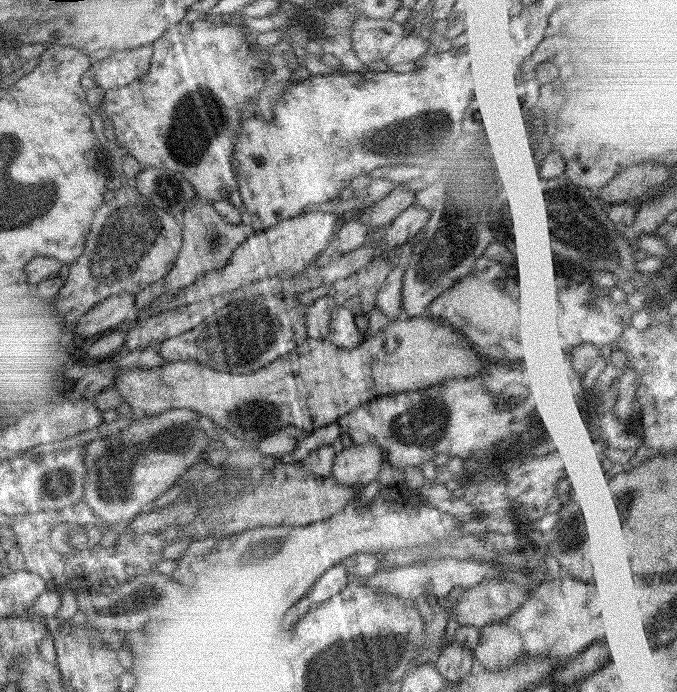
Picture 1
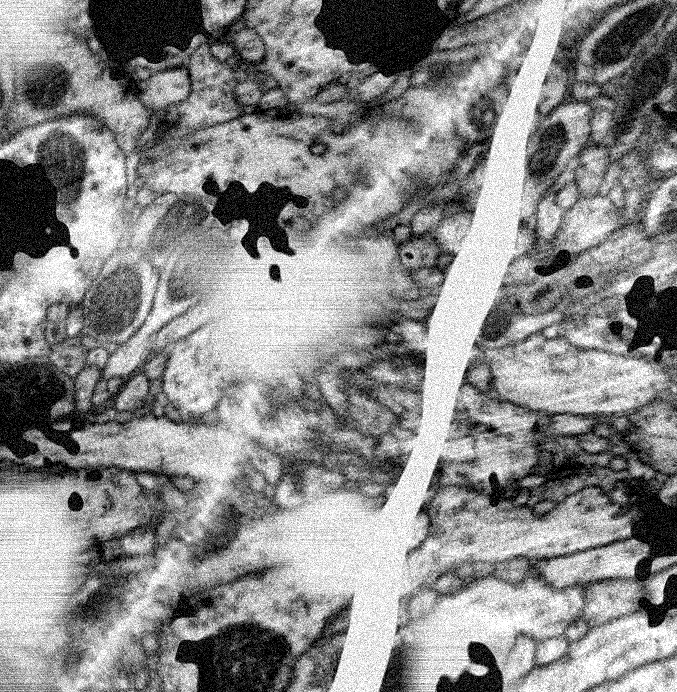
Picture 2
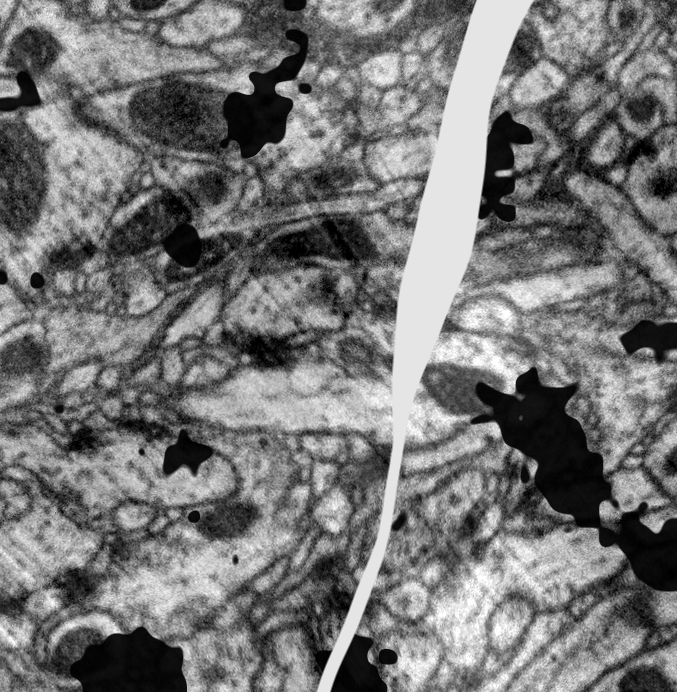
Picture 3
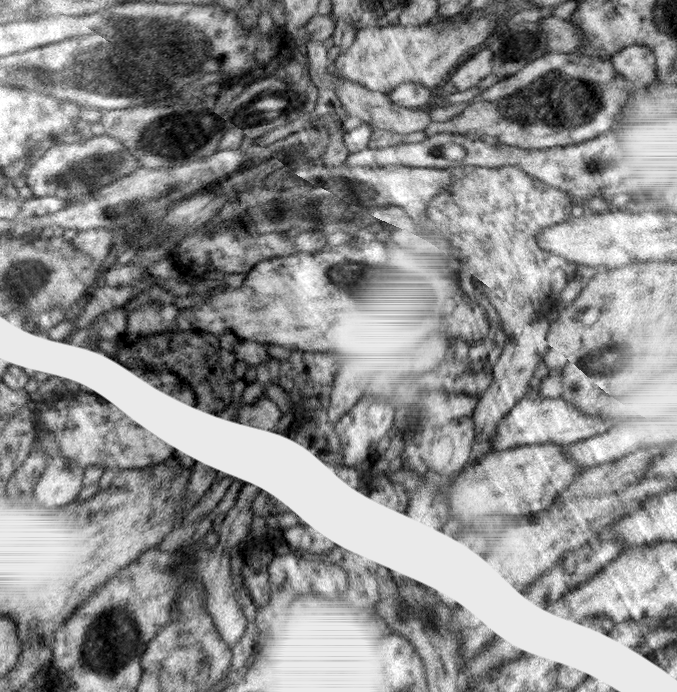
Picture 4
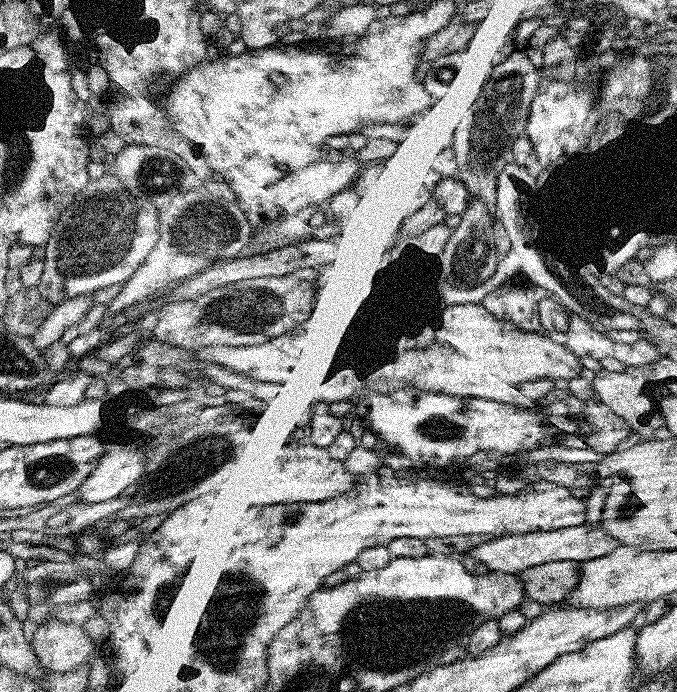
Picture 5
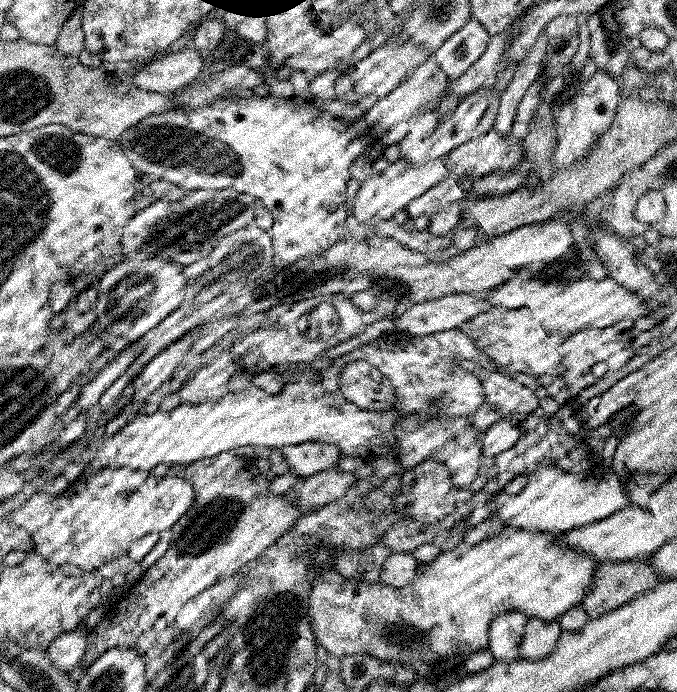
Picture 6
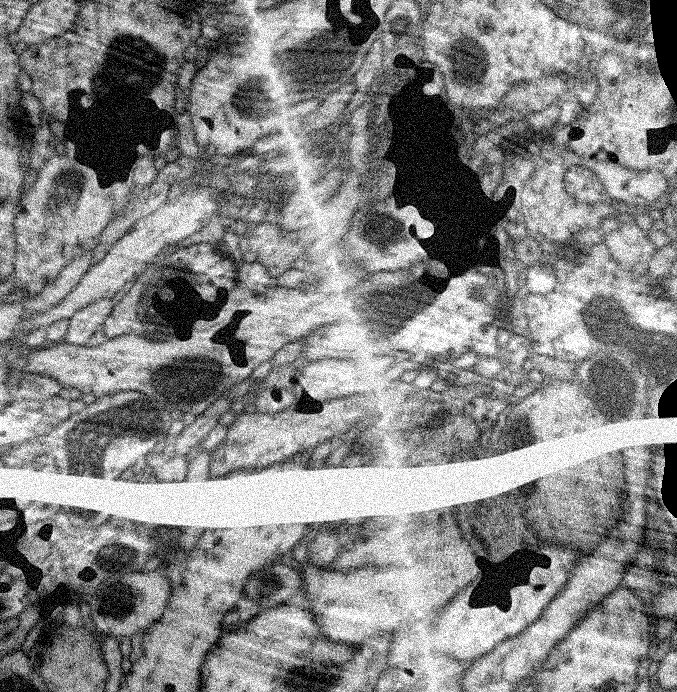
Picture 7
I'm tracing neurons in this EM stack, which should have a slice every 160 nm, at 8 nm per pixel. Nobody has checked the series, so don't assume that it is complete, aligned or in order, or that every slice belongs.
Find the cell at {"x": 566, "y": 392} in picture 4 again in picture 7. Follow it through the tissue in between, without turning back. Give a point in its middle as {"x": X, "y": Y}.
{"x": 567, "y": 476}

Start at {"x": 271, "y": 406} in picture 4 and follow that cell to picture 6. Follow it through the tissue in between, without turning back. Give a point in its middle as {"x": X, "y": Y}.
{"x": 325, "y": 488}

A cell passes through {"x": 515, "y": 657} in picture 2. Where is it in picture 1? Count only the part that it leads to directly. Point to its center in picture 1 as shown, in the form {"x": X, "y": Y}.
{"x": 423, "y": 684}

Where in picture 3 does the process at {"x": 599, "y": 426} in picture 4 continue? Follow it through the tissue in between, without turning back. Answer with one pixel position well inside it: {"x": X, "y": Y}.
{"x": 628, "y": 493}

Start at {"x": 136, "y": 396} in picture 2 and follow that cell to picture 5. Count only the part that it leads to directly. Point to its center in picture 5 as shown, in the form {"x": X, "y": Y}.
{"x": 68, "y": 391}

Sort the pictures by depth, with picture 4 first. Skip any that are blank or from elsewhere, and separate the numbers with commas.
4, 3, 6, 2, 5, 1, 7

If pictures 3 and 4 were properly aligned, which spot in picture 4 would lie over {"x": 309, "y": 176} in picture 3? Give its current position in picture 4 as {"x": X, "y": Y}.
{"x": 272, "y": 96}

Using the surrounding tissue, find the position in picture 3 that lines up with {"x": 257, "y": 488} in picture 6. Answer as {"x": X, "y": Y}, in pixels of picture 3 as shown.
{"x": 295, "y": 481}

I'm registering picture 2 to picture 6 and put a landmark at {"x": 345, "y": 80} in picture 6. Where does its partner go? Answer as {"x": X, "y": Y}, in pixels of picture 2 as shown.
{"x": 328, "y": 102}

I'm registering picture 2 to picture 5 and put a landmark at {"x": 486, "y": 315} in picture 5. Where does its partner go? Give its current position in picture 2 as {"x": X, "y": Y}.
{"x": 534, "y": 353}

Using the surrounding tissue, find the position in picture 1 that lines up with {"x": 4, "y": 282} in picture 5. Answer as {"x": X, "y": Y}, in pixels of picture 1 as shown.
{"x": 30, "y": 296}

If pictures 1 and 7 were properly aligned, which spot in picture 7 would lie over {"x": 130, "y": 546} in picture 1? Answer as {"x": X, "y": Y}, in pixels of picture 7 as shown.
{"x": 104, "y": 555}

